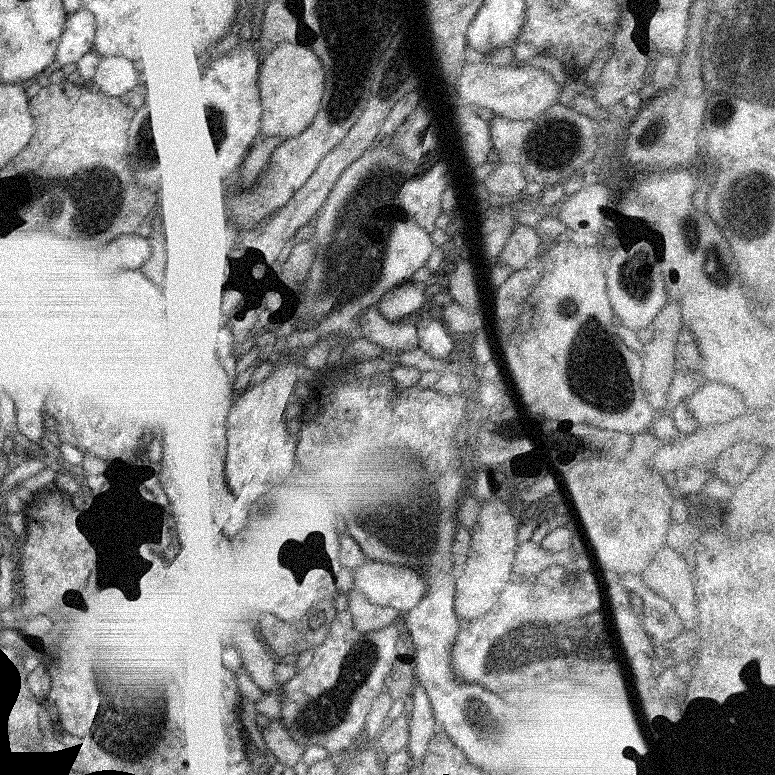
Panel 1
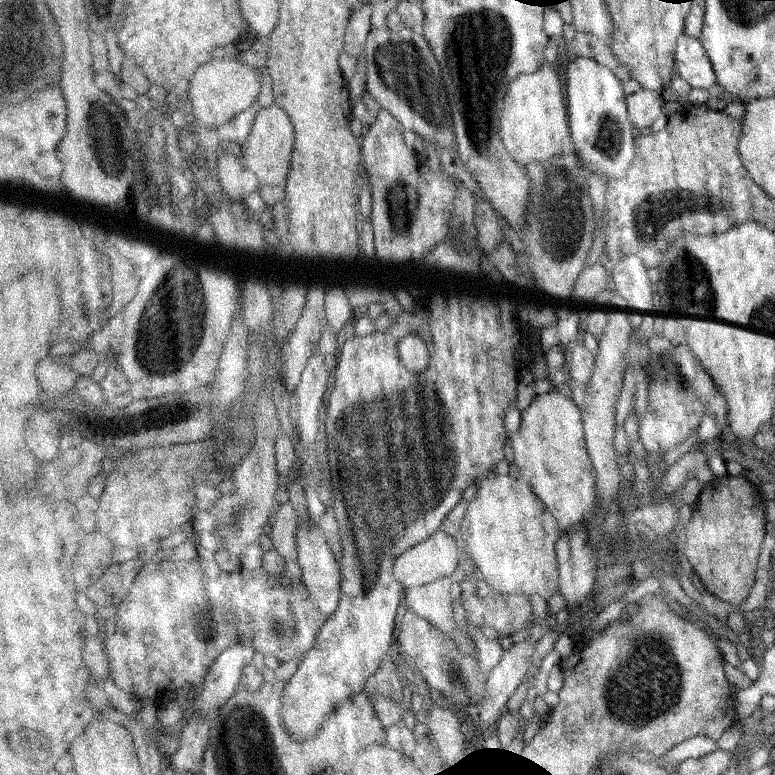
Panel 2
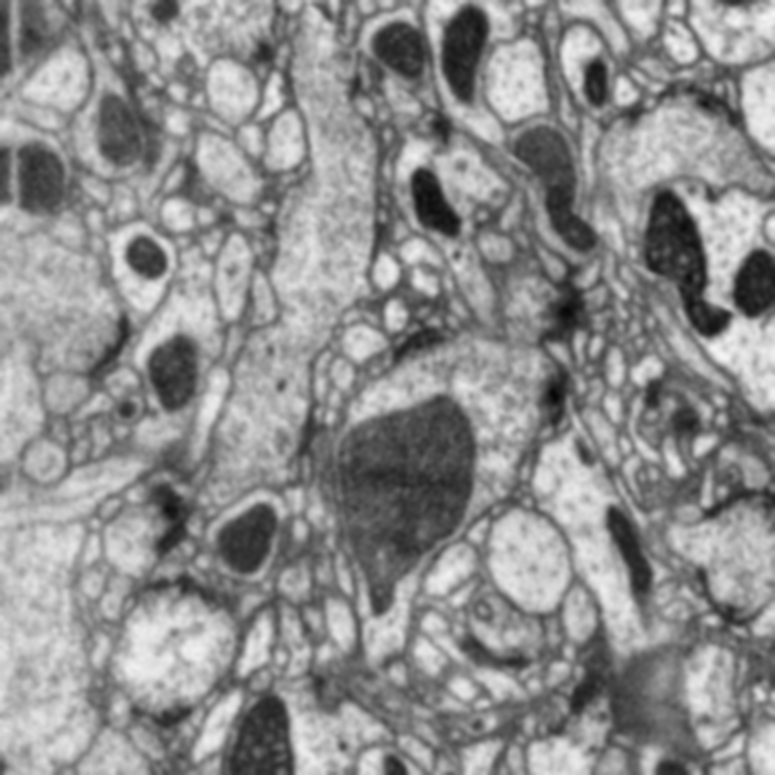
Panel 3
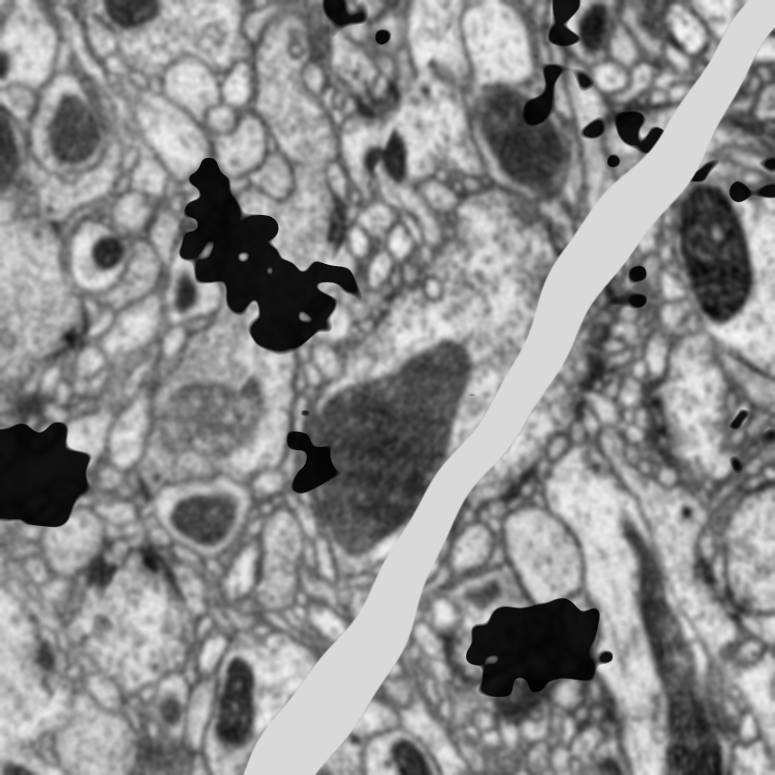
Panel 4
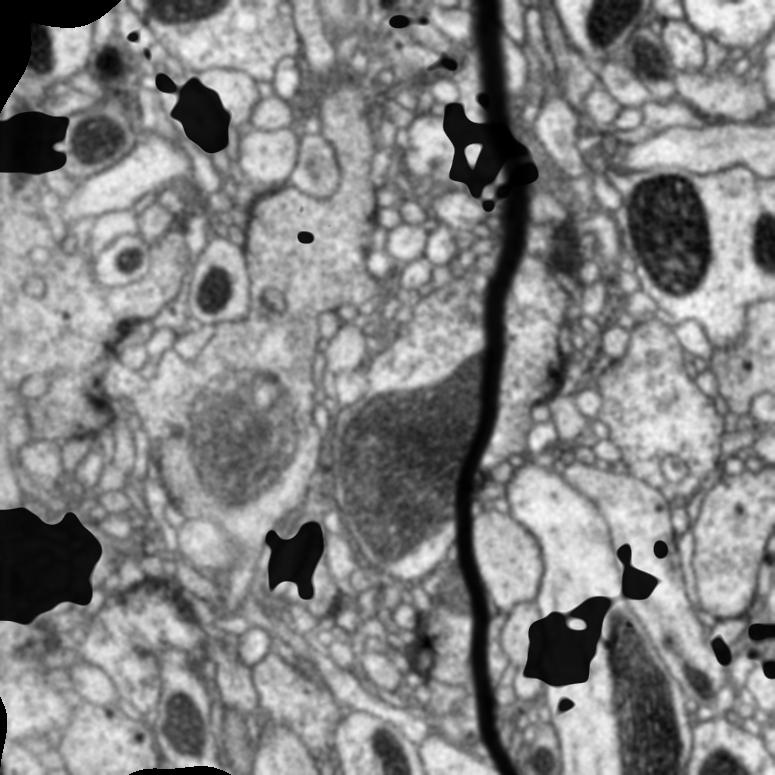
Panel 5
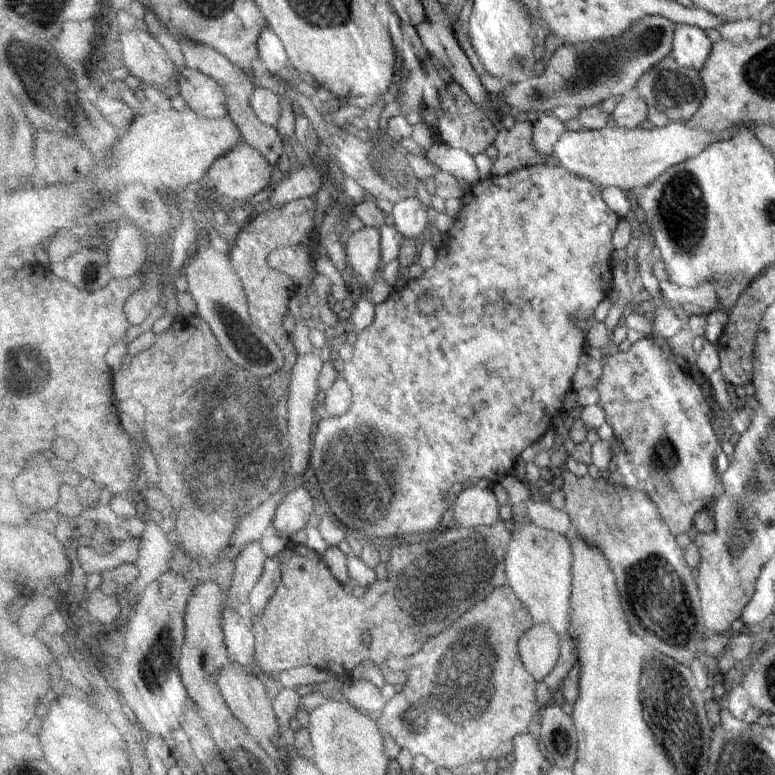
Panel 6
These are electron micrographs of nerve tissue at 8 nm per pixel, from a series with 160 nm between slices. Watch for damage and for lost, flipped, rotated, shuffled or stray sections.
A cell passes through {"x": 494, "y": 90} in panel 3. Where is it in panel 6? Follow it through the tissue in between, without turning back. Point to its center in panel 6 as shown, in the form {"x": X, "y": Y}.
{"x": 506, "y": 39}

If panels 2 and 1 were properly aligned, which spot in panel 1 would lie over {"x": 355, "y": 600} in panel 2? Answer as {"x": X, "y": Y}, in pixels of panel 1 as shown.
{"x": 443, "y": 620}

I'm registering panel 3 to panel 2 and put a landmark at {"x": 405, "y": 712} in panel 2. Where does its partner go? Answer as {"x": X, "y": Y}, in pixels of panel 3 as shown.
{"x": 418, "y": 729}

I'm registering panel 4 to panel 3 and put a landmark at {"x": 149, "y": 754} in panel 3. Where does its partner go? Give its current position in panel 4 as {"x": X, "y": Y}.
{"x": 129, "y": 728}

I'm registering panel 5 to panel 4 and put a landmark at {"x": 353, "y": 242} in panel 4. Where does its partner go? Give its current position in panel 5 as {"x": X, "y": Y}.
{"x": 384, "y": 261}

